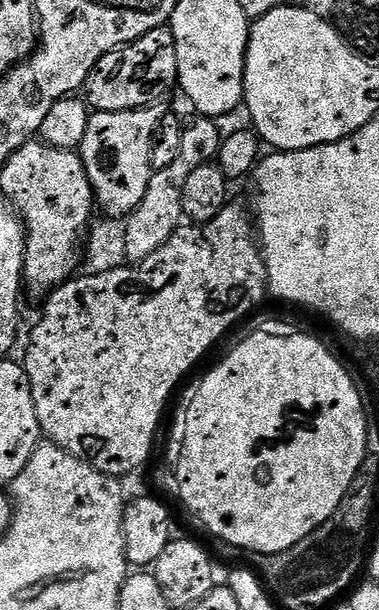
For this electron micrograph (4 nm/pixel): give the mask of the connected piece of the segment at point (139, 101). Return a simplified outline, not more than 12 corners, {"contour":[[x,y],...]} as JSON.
{"contour":[[171,27],[115,48],[88,76],[98,112],[150,108],[178,84]]}

